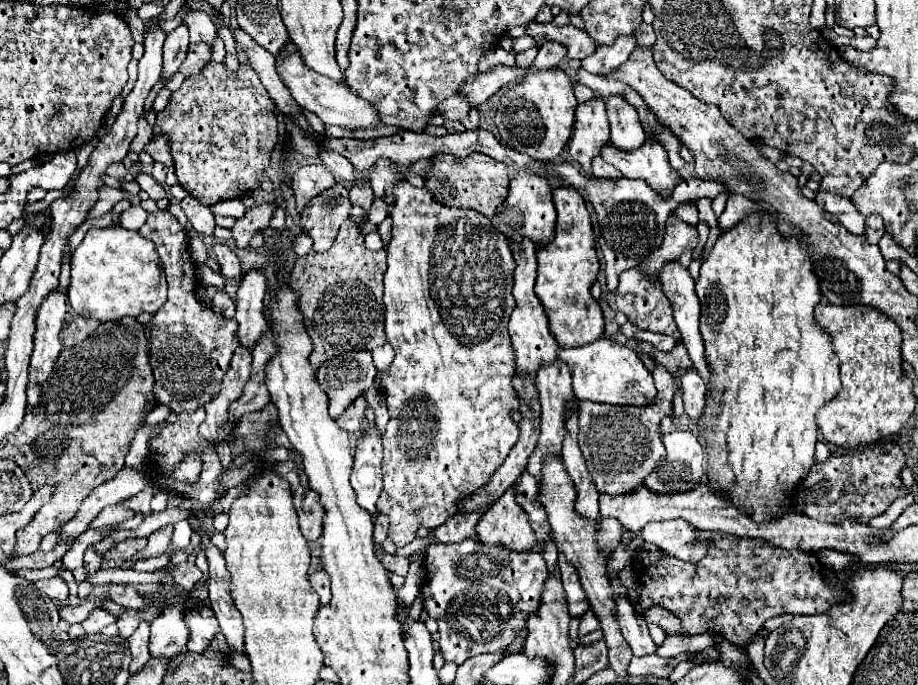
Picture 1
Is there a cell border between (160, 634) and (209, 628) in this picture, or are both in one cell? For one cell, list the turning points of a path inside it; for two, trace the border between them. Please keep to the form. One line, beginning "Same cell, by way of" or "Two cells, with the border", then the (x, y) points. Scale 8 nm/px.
Two cells, with the border (187, 651), (187, 626), (186, 621), (183, 619), (183, 613), (186, 613), (189, 609), (192, 609), (197, 605)

